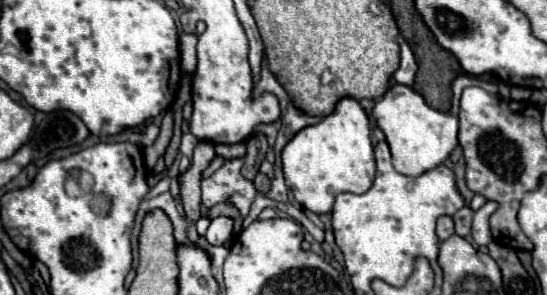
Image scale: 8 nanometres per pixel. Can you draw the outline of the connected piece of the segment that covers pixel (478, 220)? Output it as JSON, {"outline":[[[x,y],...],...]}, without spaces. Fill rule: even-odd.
{"outline":[[[487,201],[475,215],[473,215],[473,227],[471,227],[471,235],[475,239],[477,245],[489,245],[491,241],[491,231],[489,231],[489,217],[491,213],[497,209],[497,203]]]}

